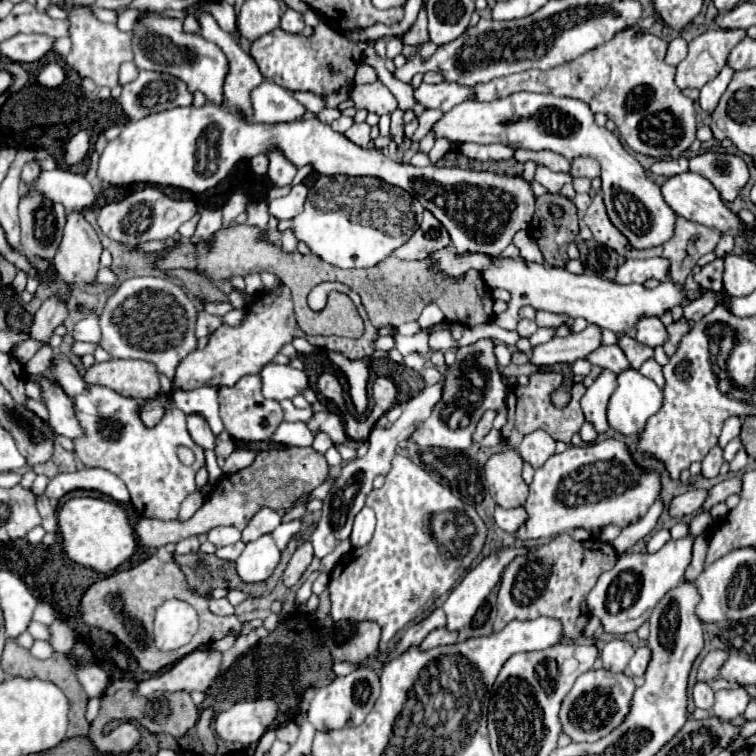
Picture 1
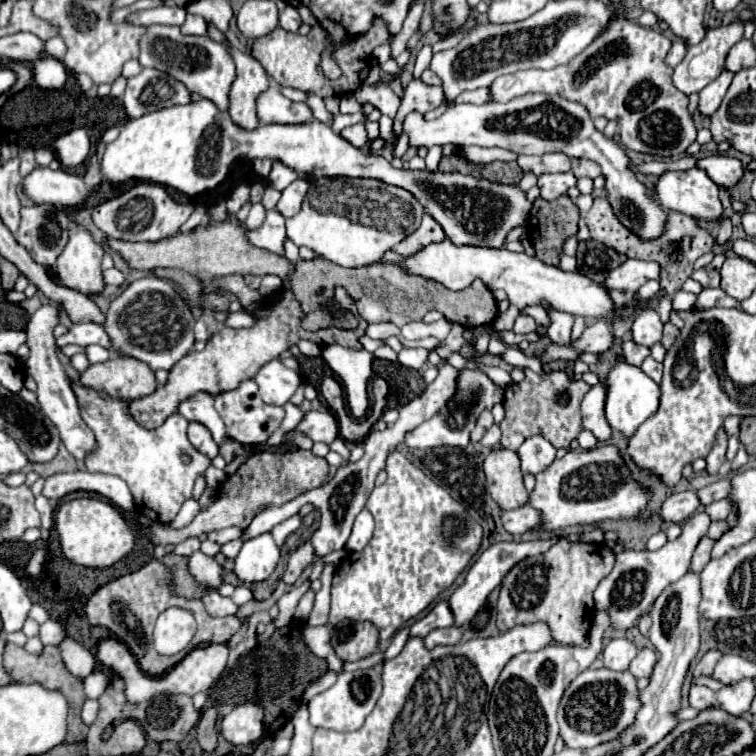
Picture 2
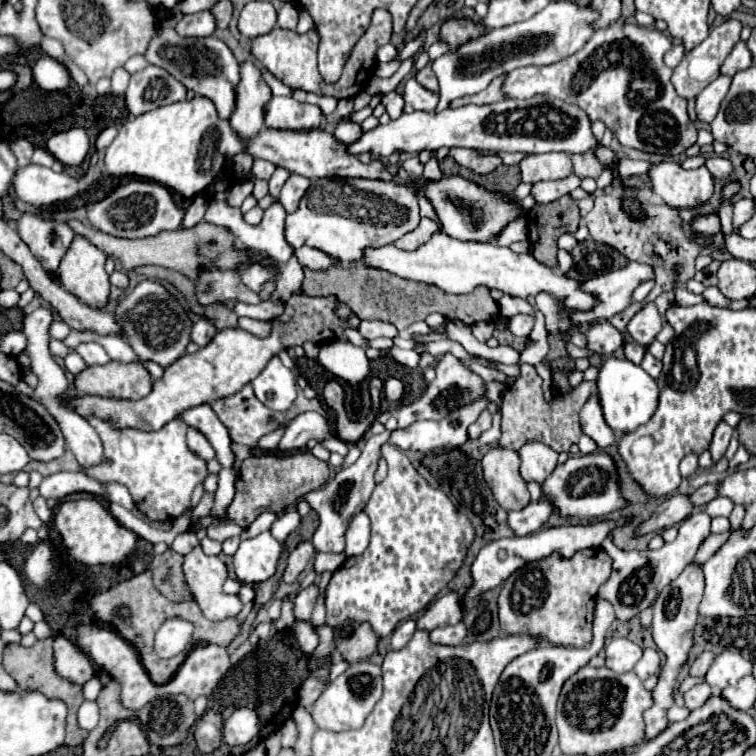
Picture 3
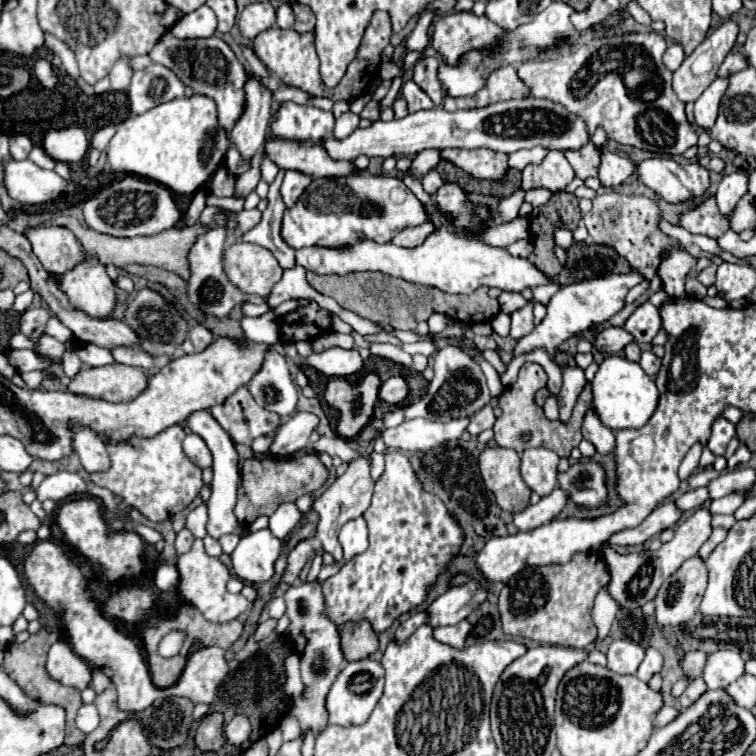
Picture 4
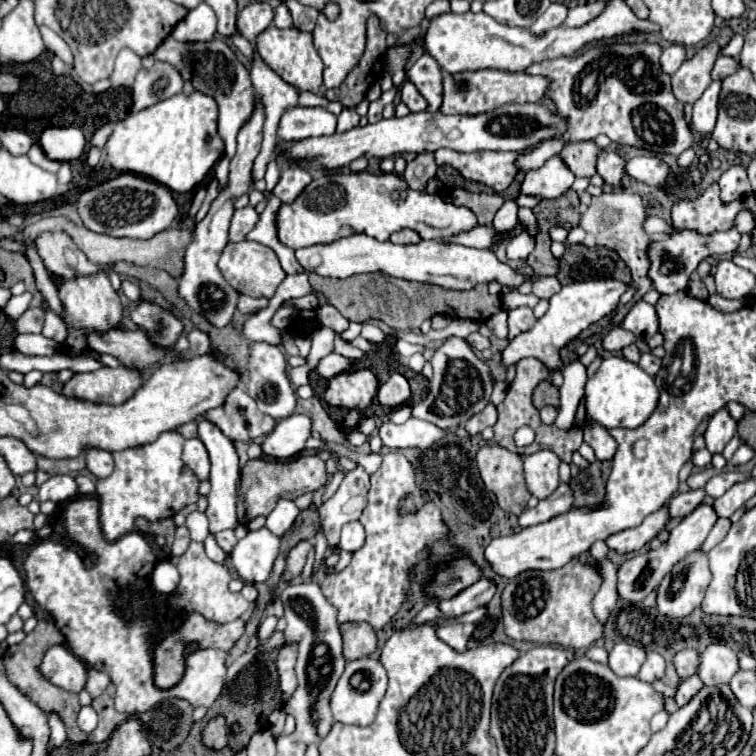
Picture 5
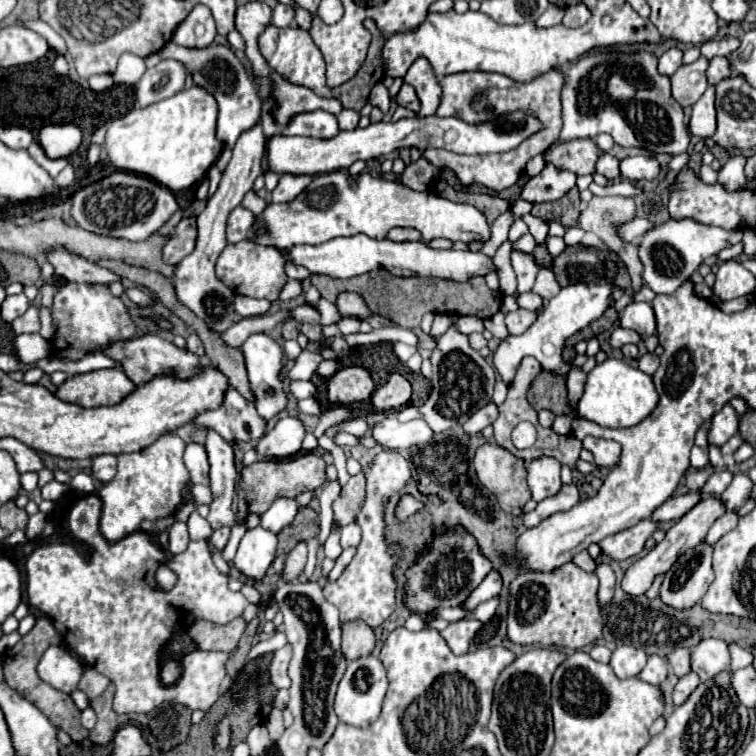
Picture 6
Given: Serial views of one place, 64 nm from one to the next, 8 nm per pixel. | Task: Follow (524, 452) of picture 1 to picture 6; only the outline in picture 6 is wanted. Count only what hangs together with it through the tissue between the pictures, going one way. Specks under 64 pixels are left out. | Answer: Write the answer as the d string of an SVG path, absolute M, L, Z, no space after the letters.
M542 456L540 460L528 462L528 484L532 490L532 498L536 502L556 496L562 488L560 462L546 456Z

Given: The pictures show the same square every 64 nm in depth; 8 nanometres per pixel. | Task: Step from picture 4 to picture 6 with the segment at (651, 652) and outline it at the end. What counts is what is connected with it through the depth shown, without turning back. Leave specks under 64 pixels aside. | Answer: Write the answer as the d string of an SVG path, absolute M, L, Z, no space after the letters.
M652 654L648 658L648 664L644 666L644 670L638 674L638 678L642 682L648 682L652 686L660 686L668 676L668 662L656 654Z

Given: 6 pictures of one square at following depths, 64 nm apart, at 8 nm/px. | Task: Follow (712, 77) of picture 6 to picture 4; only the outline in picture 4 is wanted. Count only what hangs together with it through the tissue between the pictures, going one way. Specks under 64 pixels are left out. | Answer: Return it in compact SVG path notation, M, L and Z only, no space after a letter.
M738 52L738 54L728 54L728 56L724 58L724 62L720 64L720 68L718 68L718 76L728 78L730 74L744 70L746 66L748 66L748 62L746 62L746 56L744 56L742 52Z

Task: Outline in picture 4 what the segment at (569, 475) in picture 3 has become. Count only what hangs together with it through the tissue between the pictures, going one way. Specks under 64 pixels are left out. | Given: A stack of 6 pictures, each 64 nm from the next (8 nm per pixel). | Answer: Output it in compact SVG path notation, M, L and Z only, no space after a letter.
M592 460L576 462L568 468L568 472L558 474L560 488L564 488L580 506L602 506L606 500L604 486L604 470L600 464Z

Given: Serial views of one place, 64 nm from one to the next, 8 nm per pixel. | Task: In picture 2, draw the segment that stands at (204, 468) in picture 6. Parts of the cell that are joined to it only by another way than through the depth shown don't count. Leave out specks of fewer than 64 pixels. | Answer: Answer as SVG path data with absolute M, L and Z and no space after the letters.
M190 424L190 426L188 426L188 438L190 438L190 444L192 444L198 452L206 454L210 460L218 456L216 442L212 440L210 432L208 432L202 424Z

